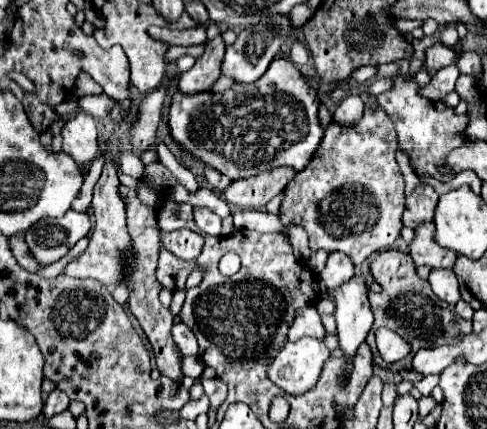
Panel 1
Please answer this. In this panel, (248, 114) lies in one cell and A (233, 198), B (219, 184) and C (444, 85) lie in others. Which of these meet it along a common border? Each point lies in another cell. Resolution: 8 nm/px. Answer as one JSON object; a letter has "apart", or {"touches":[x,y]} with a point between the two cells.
{"A":{"touches":[266,170]},"B":{"touches":[219,172]},"C":"apart"}

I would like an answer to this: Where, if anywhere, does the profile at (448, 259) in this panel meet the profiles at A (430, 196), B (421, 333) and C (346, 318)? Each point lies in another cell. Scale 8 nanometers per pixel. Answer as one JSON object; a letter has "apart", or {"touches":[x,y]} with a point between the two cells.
{"A":{"touches":[422,221]},"B":{"touches":[412,259]},"C":"apart"}

